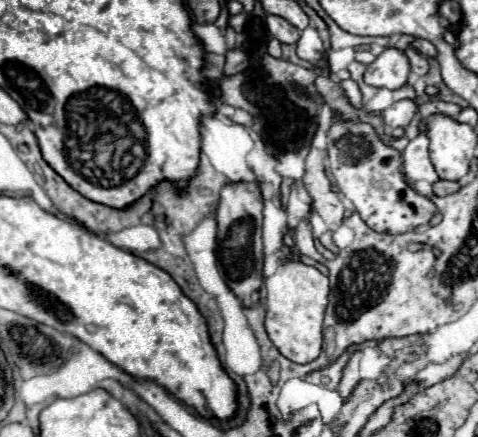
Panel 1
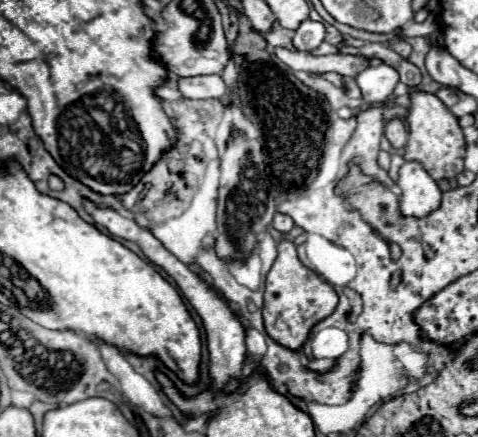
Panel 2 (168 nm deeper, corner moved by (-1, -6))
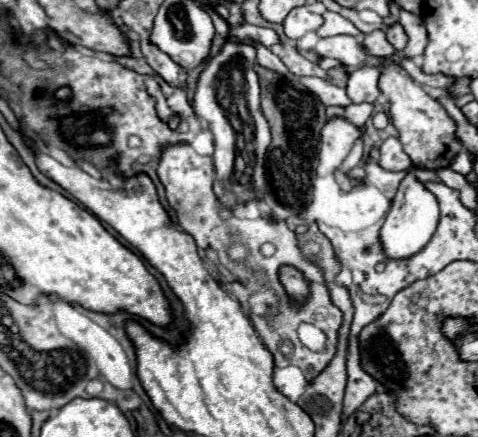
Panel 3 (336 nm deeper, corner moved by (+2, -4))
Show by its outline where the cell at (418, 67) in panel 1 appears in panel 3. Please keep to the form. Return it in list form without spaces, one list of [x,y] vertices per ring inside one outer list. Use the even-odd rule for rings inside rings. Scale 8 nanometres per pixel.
[[[396,22],[396,24],[390,24],[390,26],[386,28],[386,38],[388,38],[388,42],[390,42],[398,52],[404,50],[406,40],[408,40],[402,24],[398,24],[398,22]]]

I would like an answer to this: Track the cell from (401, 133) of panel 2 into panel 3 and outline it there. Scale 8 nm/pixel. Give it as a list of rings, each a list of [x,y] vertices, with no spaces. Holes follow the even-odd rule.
[[[388,138],[382,146],[380,146],[380,158],[378,164],[384,170],[390,172],[406,172],[408,168],[414,168],[412,160],[408,158],[408,154],[404,154],[402,144],[398,138]]]

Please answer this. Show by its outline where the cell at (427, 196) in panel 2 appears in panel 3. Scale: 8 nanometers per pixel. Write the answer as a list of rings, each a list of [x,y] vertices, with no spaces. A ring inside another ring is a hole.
[[[408,170],[408,176],[402,180],[402,184],[392,200],[390,212],[384,220],[384,226],[380,230],[380,244],[382,244],[384,254],[388,256],[388,260],[412,258],[428,244],[428,240],[436,232],[436,224],[438,224],[438,200],[436,200],[436,196],[432,196],[432,192],[428,192],[416,180],[414,172]]]

